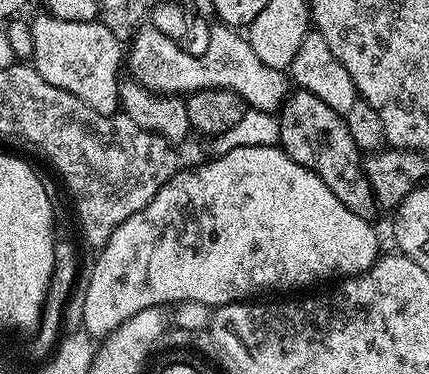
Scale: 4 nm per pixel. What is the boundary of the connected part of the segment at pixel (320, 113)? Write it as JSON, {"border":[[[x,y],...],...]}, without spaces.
{"border":[[[294,90],[282,101],[277,118],[280,122],[280,147],[288,154],[288,158],[292,158],[300,166],[307,168],[309,172],[317,174],[324,182],[324,186],[328,186],[328,190],[332,190],[332,194],[336,194],[336,198],[340,198],[340,202],[344,202],[344,206],[352,210],[352,214],[373,221],[374,211],[379,211],[380,205],[375,197],[374,187],[370,185],[369,175],[364,174],[363,153],[356,146],[356,142],[352,142],[352,134],[348,134],[345,115],[332,110],[332,106],[327,106],[325,102],[320,102],[316,94]]]}

